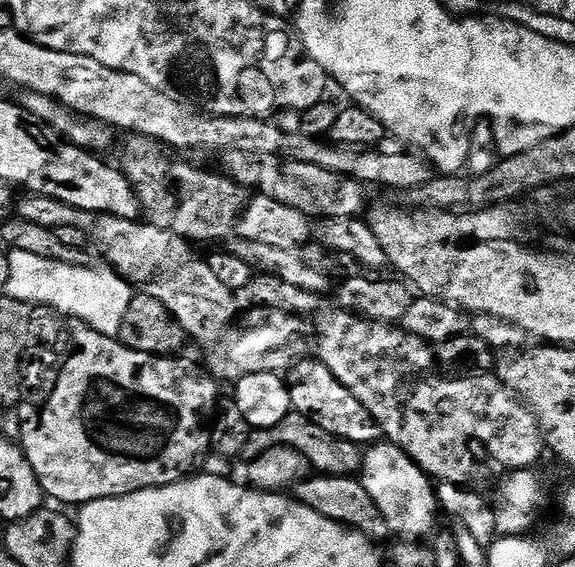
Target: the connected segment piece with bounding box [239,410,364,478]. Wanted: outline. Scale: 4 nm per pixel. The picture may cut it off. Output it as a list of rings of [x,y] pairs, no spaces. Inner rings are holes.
[[[295,410],[289,412],[282,422],[278,422],[269,428],[257,428],[246,438],[246,446],[240,451],[239,459],[244,462],[251,462],[266,454],[271,448],[293,448],[302,454],[302,458],[308,463],[313,473],[321,476],[339,476],[341,478],[352,478],[360,471],[364,464],[364,452],[361,445],[338,438],[330,434],[330,430],[322,430],[310,418],[306,418]]]

